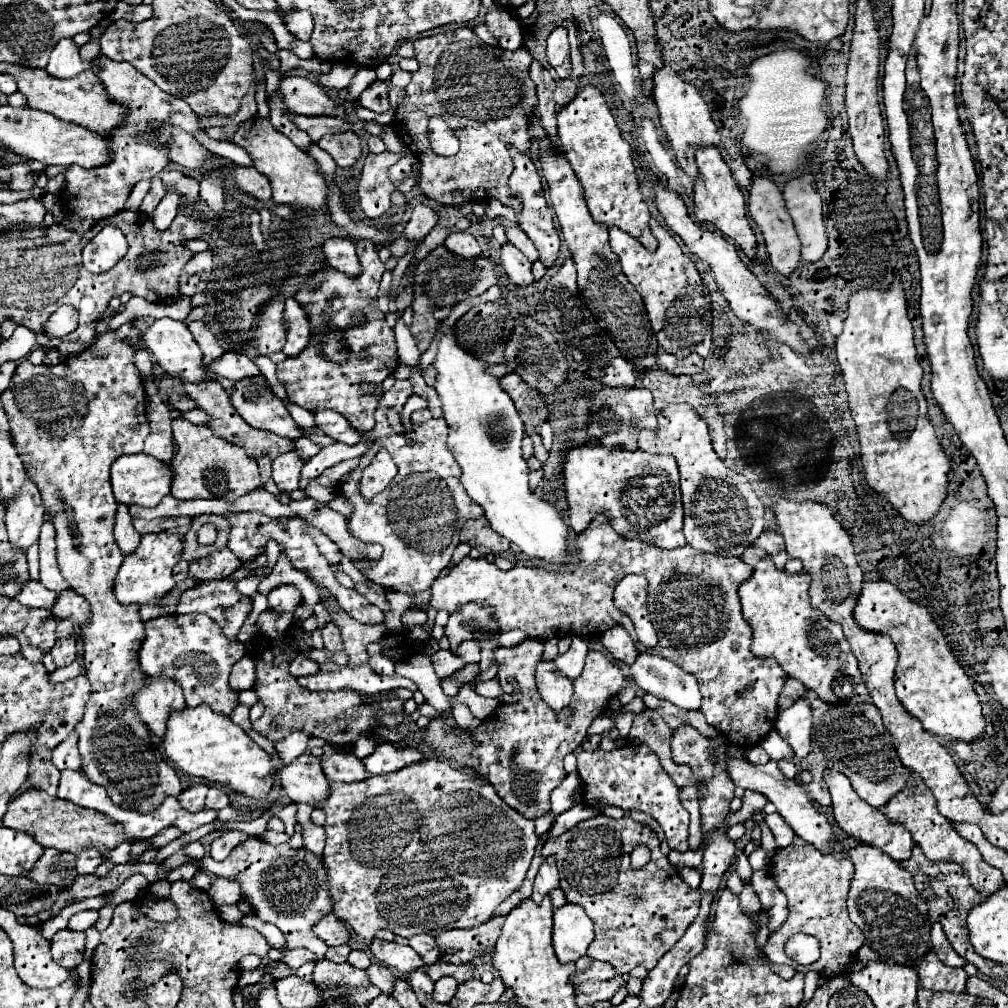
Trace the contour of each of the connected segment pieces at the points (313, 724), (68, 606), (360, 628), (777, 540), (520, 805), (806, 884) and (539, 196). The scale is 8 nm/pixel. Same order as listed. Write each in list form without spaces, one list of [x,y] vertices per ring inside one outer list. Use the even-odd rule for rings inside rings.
[[[265,644],[265,648],[259,650],[255,656],[257,666],[257,682],[255,692],[257,698],[265,704],[265,712],[259,720],[251,724],[255,732],[269,738],[271,742],[279,742],[285,736],[289,736],[295,730],[307,732],[311,738],[323,738],[333,746],[347,746],[359,740],[359,736],[367,736],[373,732],[373,728],[379,724],[395,730],[403,722],[403,702],[393,702],[389,696],[381,700],[381,706],[373,706],[371,696],[361,696],[355,690],[343,690],[343,692],[311,692],[297,684],[297,680],[287,672],[289,664],[285,660],[287,650],[285,648],[273,648],[271,644]],[[271,722],[277,722],[277,726],[271,726]]]
[[[75,590],[61,592],[51,612],[57,618],[73,620],[77,626],[87,624],[87,616],[91,616],[91,612],[87,612],[87,600],[83,600],[83,596],[79,596]]]
[[[319,586],[319,590],[323,592],[323,606],[329,610],[329,614],[333,616],[335,624],[341,628],[341,636],[343,636],[343,646],[345,646],[345,652],[349,654],[349,666],[355,666],[355,664],[363,664],[367,662],[367,644],[371,642],[379,642],[381,638],[387,636],[387,628],[381,624],[381,626],[365,626],[365,624],[359,624],[357,620],[353,620],[351,616],[347,616],[339,604],[327,594],[325,588]]]
[[[765,530],[759,540],[755,542],[759,548],[763,548],[769,556],[773,556],[773,562],[779,570],[785,568],[787,564],[787,552],[785,552],[785,542],[783,542],[783,536],[779,532],[773,532],[773,530]]]
[[[527,638],[513,648],[495,650],[497,677],[503,691],[512,693],[514,686],[509,684],[508,679],[515,679],[521,690],[521,698],[511,704],[499,704],[499,708],[495,708],[495,712],[489,716],[487,726],[481,724],[475,728],[475,748],[471,752],[471,760],[467,762],[467,768],[485,778],[511,808],[529,820],[537,820],[551,812],[549,796],[567,776],[563,770],[563,758],[583,744],[587,728],[597,716],[605,714],[609,698],[627,686],[621,668],[609,662],[605,654],[591,650],[581,676],[573,680],[575,692],[571,704],[555,712],[543,702],[535,686],[535,668],[543,650],[544,642],[535,638]]]
[[[795,836],[795,840],[787,848],[777,848],[775,850],[775,854],[771,858],[771,864],[773,864],[773,868],[769,870],[771,878],[775,880],[777,888],[789,900],[789,918],[781,926],[779,932],[769,936],[769,940],[763,948],[765,956],[771,962],[777,962],[777,964],[791,964],[797,972],[815,970],[825,980],[847,974],[847,970],[851,970],[849,964],[857,956],[857,950],[865,944],[863,932],[851,922],[849,912],[847,912],[847,892],[849,892],[851,876],[855,872],[855,868],[851,864],[851,858],[845,852],[823,854],[813,844]],[[797,932],[811,934],[821,942],[819,962],[815,962],[811,966],[799,966],[785,956],[783,946]]]
[[[511,148],[511,156],[513,156],[513,162],[515,162],[515,170],[509,178],[509,188],[515,192],[515,196],[519,196],[523,200],[523,210],[517,214],[517,220],[519,220],[519,228],[533,240],[533,244],[537,246],[539,254],[541,254],[541,262],[551,268],[559,256],[559,246],[561,246],[561,240],[559,240],[559,234],[553,226],[553,214],[545,202],[545,196],[543,196],[543,186],[541,186],[541,176],[539,176],[539,170],[535,166],[535,162],[531,158],[527,158],[525,154],[521,154],[519,150]]]

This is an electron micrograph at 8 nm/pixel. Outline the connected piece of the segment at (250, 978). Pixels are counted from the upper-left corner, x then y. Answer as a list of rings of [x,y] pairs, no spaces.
[[[263,967],[260,969],[255,969],[253,971],[241,971],[241,976],[239,977],[239,982],[237,987],[243,988],[245,985],[255,985],[262,977],[265,972],[267,972],[267,968]]]

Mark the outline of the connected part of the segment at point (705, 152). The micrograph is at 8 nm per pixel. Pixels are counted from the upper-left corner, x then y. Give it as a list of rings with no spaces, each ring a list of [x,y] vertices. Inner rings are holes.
[[[695,148],[695,158],[699,166],[699,182],[695,182],[695,216],[701,224],[711,226],[725,234],[731,242],[739,244],[747,258],[755,258],[757,254],[757,238],[751,230],[751,222],[745,216],[745,198],[731,176],[729,166],[723,162],[717,148]]]

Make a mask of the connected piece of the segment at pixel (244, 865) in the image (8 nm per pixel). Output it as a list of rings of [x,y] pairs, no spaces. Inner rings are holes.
[[[249,838],[247,842],[239,844],[223,862],[205,857],[199,864],[203,864],[205,870],[215,876],[237,880],[255,914],[261,920],[275,924],[285,934],[289,948],[309,948],[319,958],[325,958],[327,944],[313,934],[313,924],[333,910],[327,886],[327,870],[321,858],[313,856],[305,848],[293,850],[289,844],[271,846],[259,838]]]

